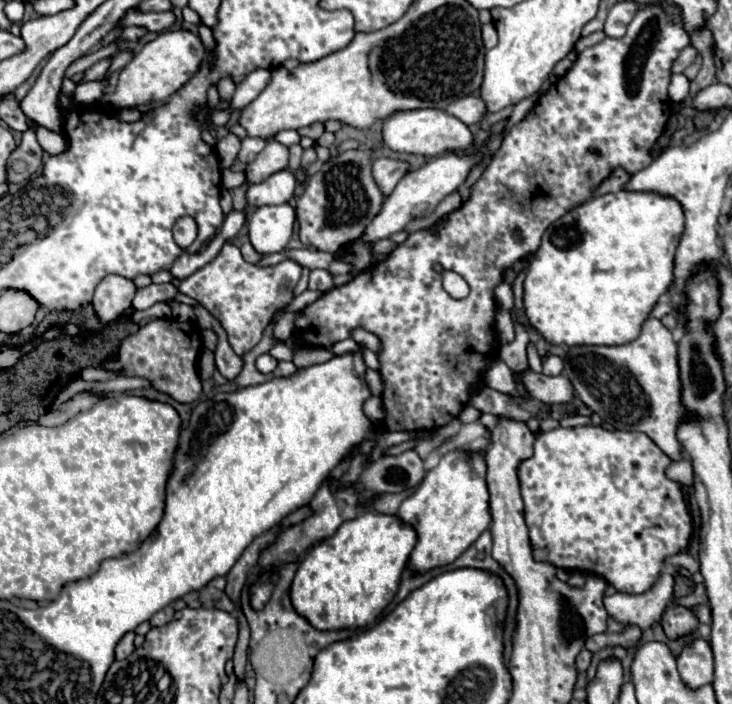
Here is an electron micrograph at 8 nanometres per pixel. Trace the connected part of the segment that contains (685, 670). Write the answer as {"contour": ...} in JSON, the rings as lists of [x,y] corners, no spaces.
{"contour":[[[704,638],[686,646],[678,658],[678,672],[690,688],[710,684],[714,678],[714,654]]]}

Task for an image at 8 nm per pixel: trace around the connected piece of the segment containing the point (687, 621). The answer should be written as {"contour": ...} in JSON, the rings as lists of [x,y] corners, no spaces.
{"contour":[[[668,606],[662,614],[660,624],[662,624],[662,628],[670,640],[678,640],[682,636],[692,634],[698,628],[698,616],[690,608]]]}

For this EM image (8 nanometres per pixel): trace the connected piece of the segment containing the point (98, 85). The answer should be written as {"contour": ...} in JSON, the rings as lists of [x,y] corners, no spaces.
{"contour":[[[90,82],[90,84],[76,86],[76,96],[74,96],[76,104],[90,106],[90,108],[98,106],[100,96],[102,96],[102,88],[106,88],[106,84],[108,82]]]}

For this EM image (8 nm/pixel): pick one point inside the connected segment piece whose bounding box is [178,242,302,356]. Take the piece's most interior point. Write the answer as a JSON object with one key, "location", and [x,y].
{"location":[243,297]}

